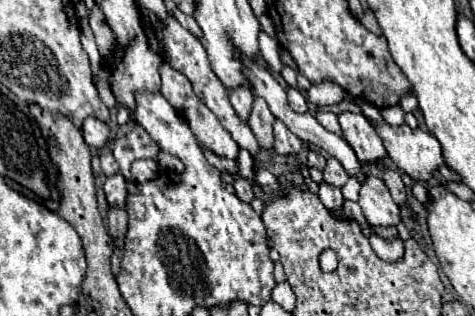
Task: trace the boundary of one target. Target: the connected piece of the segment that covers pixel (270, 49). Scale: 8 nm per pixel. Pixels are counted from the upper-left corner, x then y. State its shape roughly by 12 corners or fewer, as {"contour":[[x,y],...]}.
{"contour":[[260,32],[260,52],[272,72],[280,72],[278,44]]}

